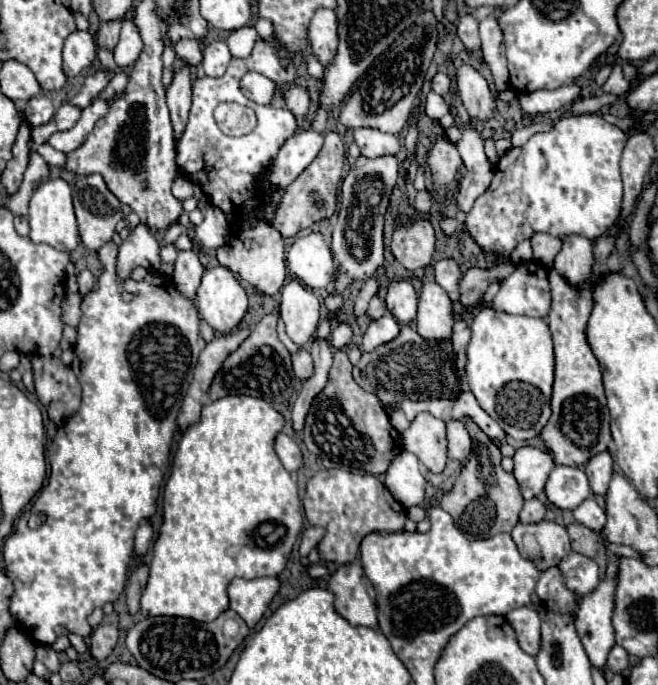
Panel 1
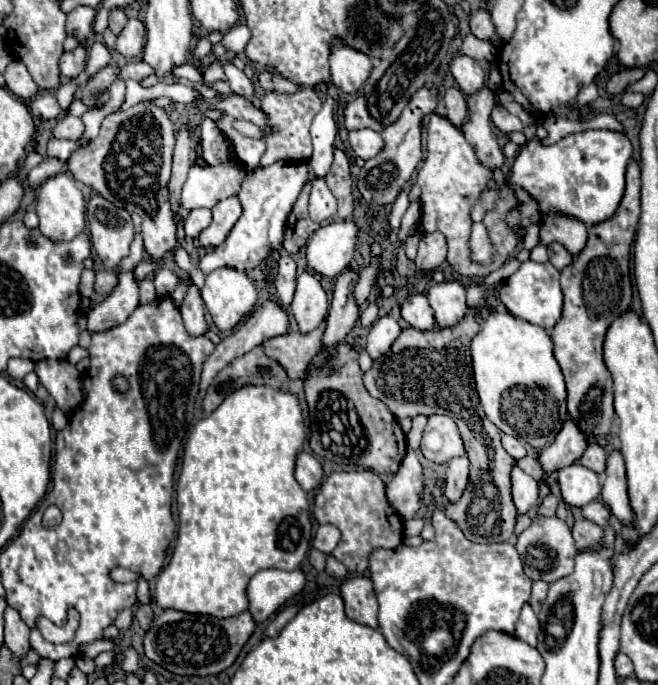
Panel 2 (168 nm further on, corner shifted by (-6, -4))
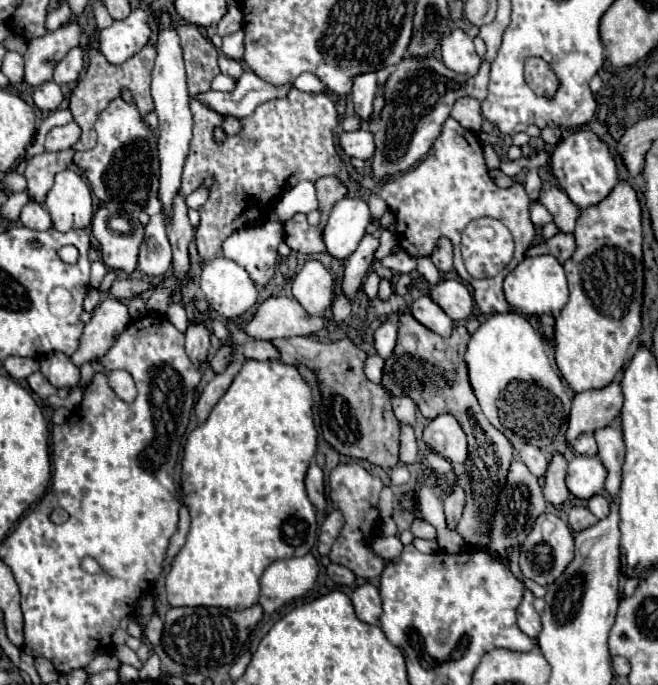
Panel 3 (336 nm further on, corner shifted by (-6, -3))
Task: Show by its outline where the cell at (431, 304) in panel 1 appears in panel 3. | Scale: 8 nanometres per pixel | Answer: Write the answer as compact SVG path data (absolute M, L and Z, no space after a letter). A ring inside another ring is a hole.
M444 279L436 287L432 287L430 297L434 303L440 305L440 309L454 321L464 321L472 313L472 295L468 293L466 285L454 279Z

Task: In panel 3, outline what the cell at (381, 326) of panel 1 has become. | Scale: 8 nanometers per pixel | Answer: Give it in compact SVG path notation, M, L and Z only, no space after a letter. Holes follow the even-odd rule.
M384 321L374 331L374 347L382 359L388 359L388 355L392 355L392 349L396 345L396 331L398 331L398 325L392 321Z

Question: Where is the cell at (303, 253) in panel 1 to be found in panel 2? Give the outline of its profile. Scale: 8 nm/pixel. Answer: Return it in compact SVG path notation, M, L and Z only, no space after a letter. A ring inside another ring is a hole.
M352 218L330 222L318 228L306 244L310 270L328 278L338 276L350 266L356 252L356 240L358 226Z

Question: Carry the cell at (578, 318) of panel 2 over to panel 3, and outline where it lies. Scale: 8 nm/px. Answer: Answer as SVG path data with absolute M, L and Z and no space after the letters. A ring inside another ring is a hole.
M620 181L604 201L582 211L574 237L576 253L564 263L570 299L554 325L554 357L568 387L574 393L582 393L608 387L616 381L626 365L628 349L642 329L642 211L636 191L626 181Z

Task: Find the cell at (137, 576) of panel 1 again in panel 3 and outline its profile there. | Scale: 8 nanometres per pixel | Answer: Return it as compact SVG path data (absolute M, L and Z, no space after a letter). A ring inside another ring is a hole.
M150 615L150 621L144 625L144 637L152 643L158 645L162 635L162 619L158 615Z

